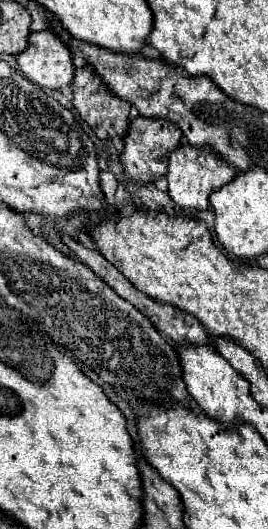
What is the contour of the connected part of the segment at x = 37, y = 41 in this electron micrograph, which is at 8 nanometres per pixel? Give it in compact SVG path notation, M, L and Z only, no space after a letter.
M31 31L29 47L17 55L17 65L27 79L47 89L61 89L73 81L69 49L49 31Z

